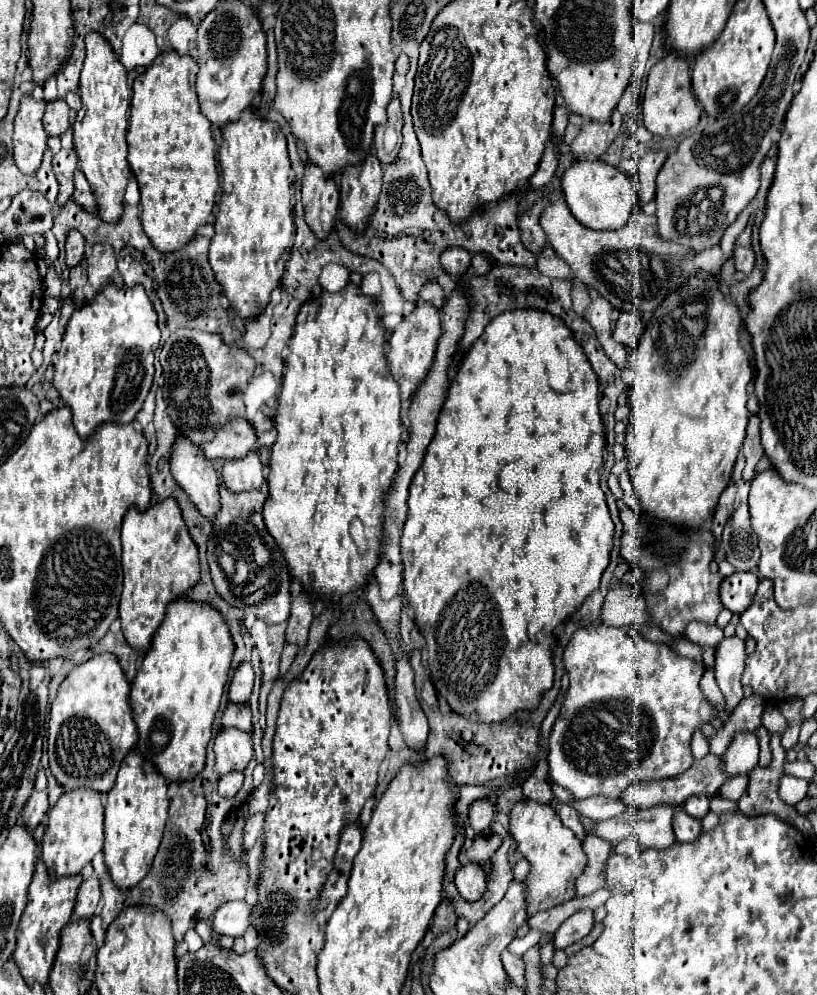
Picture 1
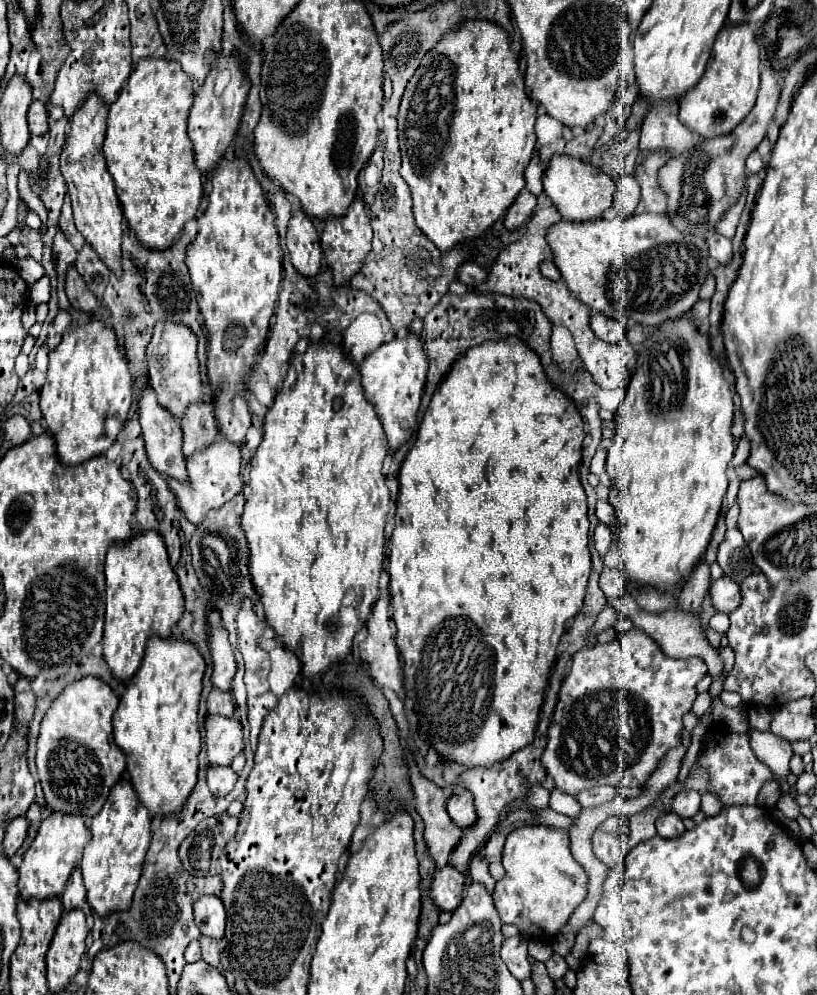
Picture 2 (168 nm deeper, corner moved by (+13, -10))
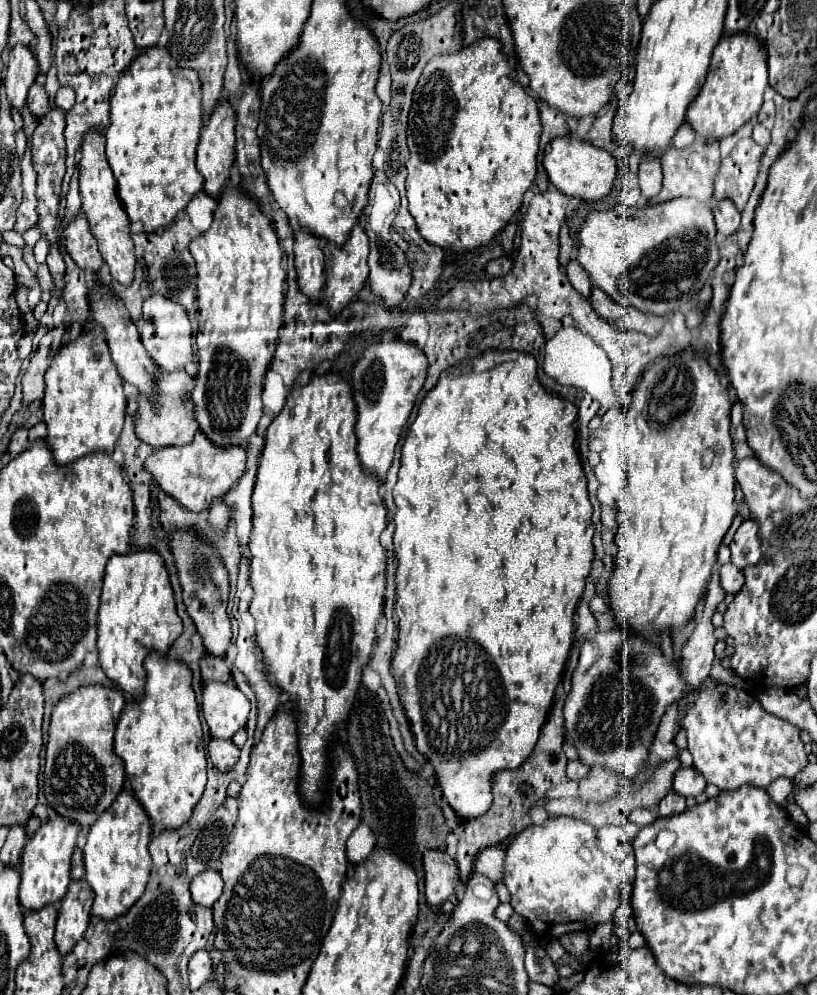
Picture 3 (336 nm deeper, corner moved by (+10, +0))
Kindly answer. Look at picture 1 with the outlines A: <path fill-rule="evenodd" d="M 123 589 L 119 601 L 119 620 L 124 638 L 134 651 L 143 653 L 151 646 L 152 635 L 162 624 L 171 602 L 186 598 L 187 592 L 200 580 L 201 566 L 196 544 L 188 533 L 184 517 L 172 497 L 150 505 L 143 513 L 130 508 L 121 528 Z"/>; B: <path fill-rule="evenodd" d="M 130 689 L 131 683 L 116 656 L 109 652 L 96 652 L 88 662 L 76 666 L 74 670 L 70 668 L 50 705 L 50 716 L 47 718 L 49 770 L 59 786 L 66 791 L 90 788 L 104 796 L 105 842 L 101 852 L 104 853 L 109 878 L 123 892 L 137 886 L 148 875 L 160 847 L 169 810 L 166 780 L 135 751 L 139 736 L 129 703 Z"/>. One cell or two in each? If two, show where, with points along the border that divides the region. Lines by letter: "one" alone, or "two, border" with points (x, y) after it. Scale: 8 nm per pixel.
A: one
B: two, border (134, 751), (131, 750), (123, 758), (112, 787), (104, 796)

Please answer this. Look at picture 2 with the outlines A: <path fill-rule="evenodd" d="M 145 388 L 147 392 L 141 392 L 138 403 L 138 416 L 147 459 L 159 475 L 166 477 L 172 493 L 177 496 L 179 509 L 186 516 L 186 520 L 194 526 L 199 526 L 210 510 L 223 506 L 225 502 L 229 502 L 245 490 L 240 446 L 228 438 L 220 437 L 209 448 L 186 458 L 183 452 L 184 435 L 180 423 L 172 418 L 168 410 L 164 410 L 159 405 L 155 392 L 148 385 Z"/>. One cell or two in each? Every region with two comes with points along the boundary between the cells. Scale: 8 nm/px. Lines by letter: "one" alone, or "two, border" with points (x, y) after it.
A: two, border (186, 458), (184, 462), (189, 481), (184, 484), (174, 478), (167, 480)

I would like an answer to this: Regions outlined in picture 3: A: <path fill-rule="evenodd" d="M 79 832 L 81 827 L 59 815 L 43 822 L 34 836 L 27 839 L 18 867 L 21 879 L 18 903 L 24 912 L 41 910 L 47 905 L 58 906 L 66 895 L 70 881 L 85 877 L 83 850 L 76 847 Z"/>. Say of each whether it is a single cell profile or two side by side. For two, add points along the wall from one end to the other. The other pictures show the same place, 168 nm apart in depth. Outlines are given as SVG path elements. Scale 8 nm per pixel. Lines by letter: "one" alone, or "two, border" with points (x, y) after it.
A: two, border (75, 846), (70, 859), (70, 876), (72, 879)

